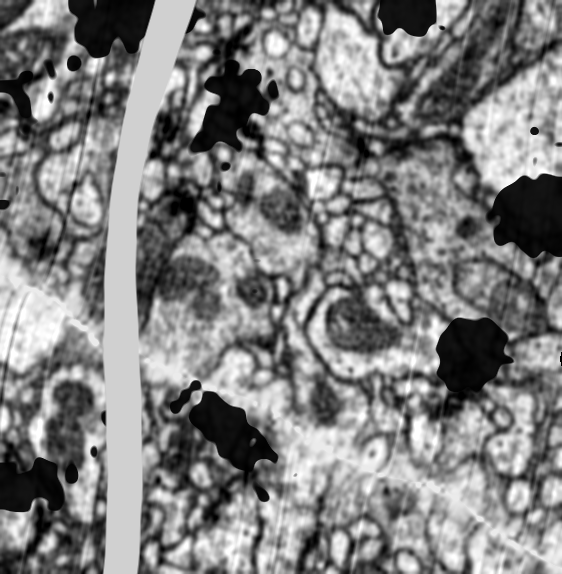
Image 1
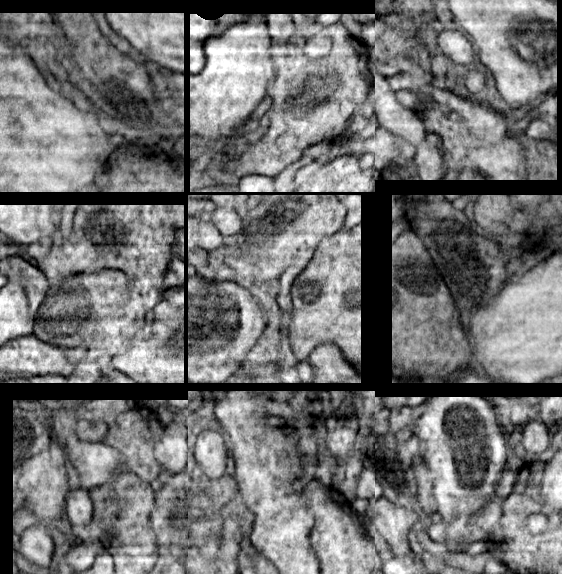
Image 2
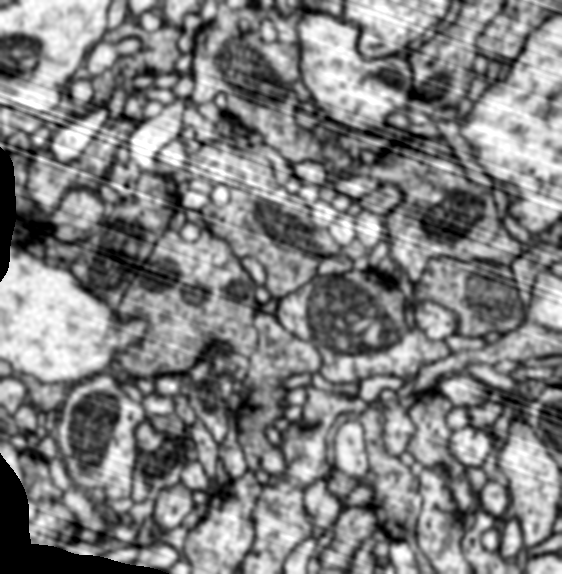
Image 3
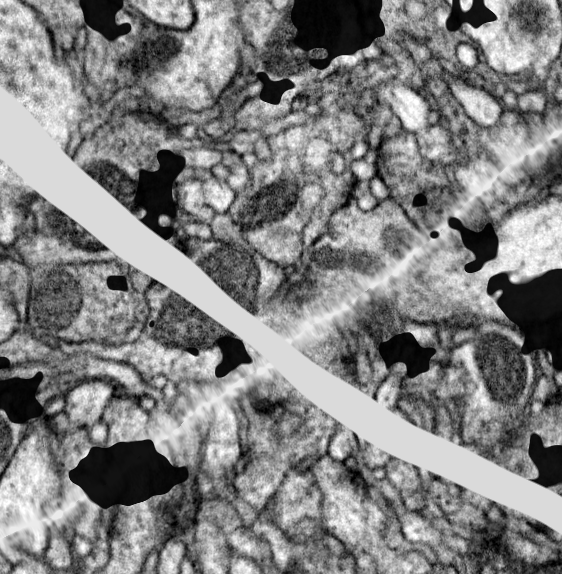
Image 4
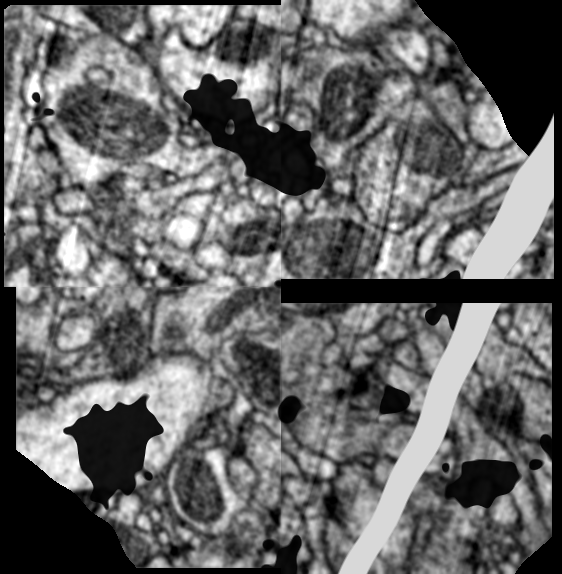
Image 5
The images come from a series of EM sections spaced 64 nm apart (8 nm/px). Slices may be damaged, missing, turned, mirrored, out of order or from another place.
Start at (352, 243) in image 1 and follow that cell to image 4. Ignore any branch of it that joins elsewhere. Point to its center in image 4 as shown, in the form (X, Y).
(219, 195)

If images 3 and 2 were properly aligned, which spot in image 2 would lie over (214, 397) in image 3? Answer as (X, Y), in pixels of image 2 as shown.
(347, 405)

